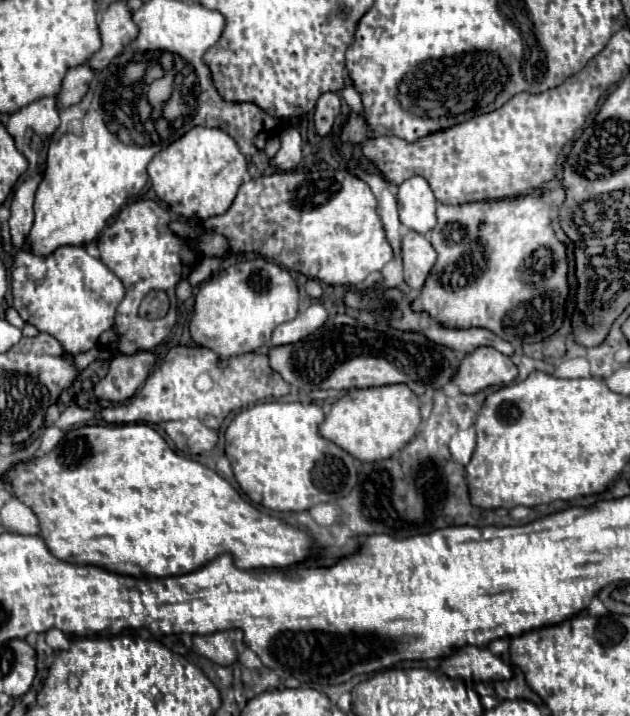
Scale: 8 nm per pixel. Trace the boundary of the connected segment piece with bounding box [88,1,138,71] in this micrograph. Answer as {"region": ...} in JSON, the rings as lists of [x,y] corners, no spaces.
{"region":[[[124,1],[112,3],[104,11],[98,27],[102,37],[102,47],[88,61],[90,69],[94,71],[102,71],[138,35],[138,29],[132,21],[132,13]]]}

